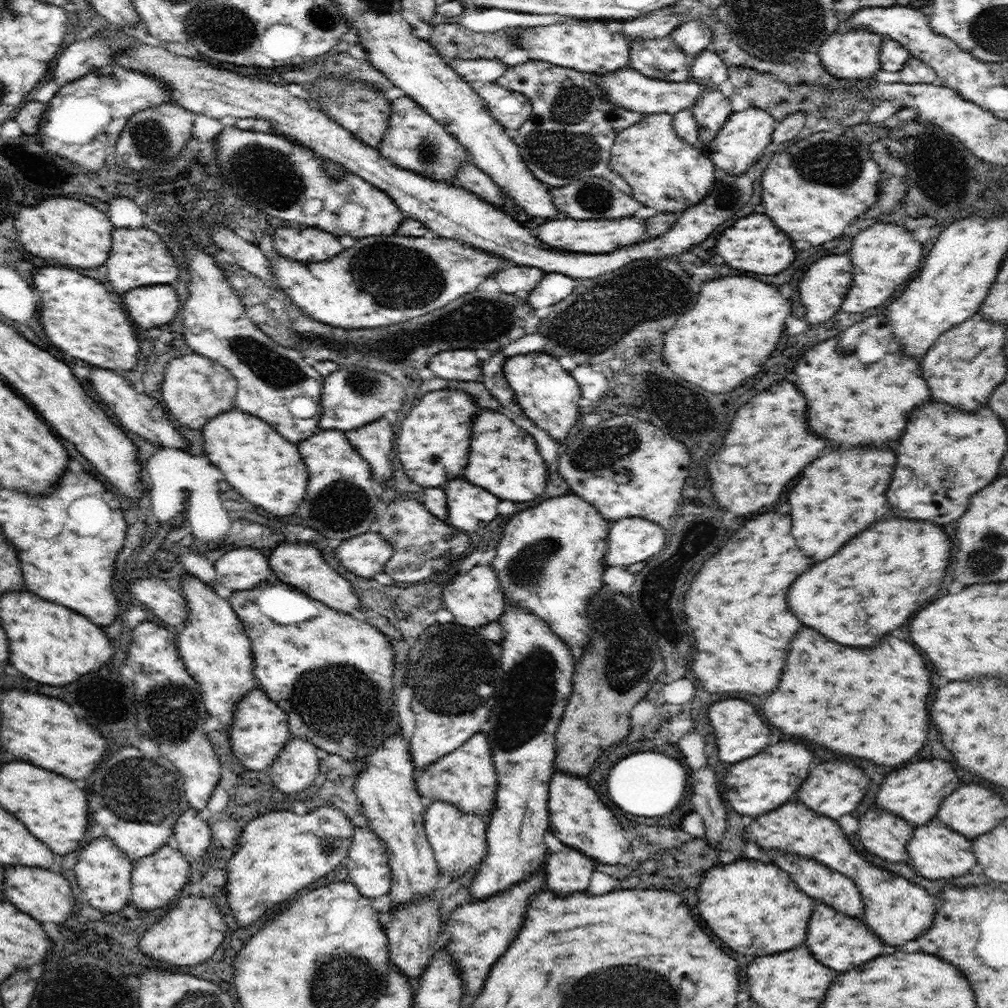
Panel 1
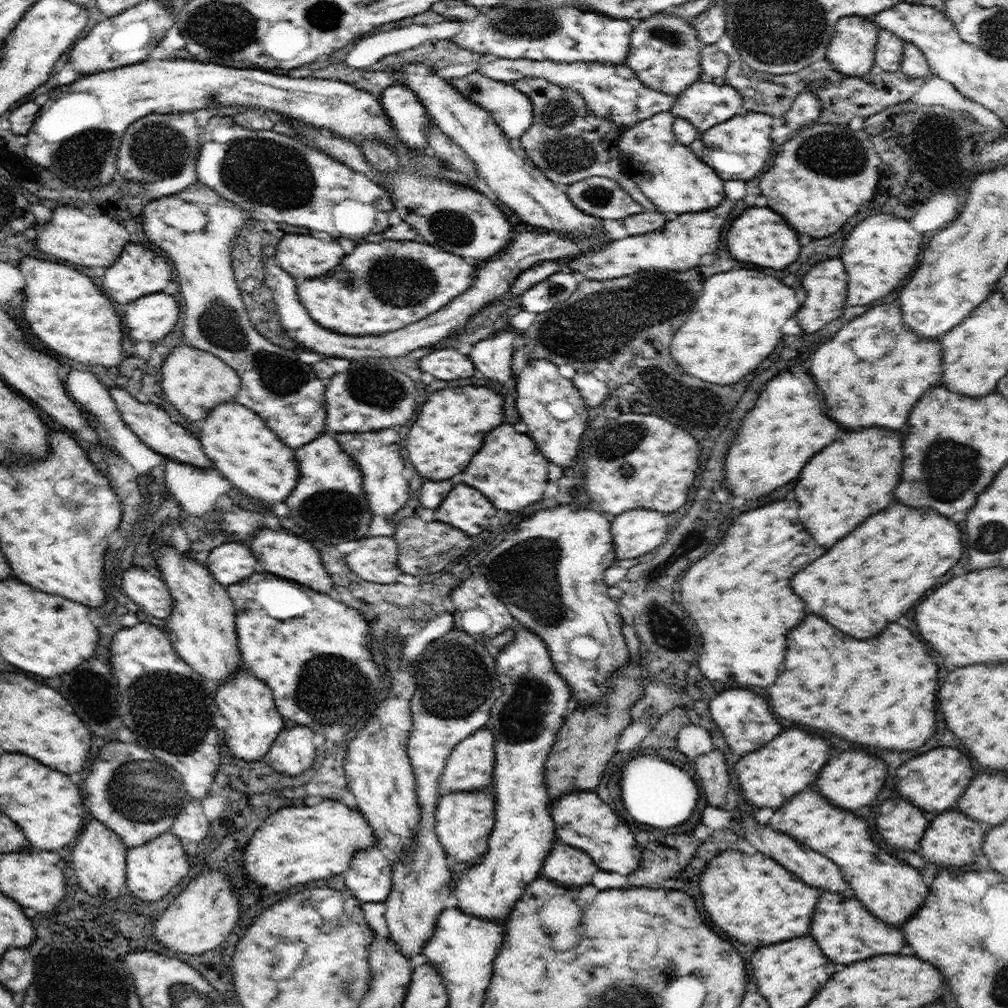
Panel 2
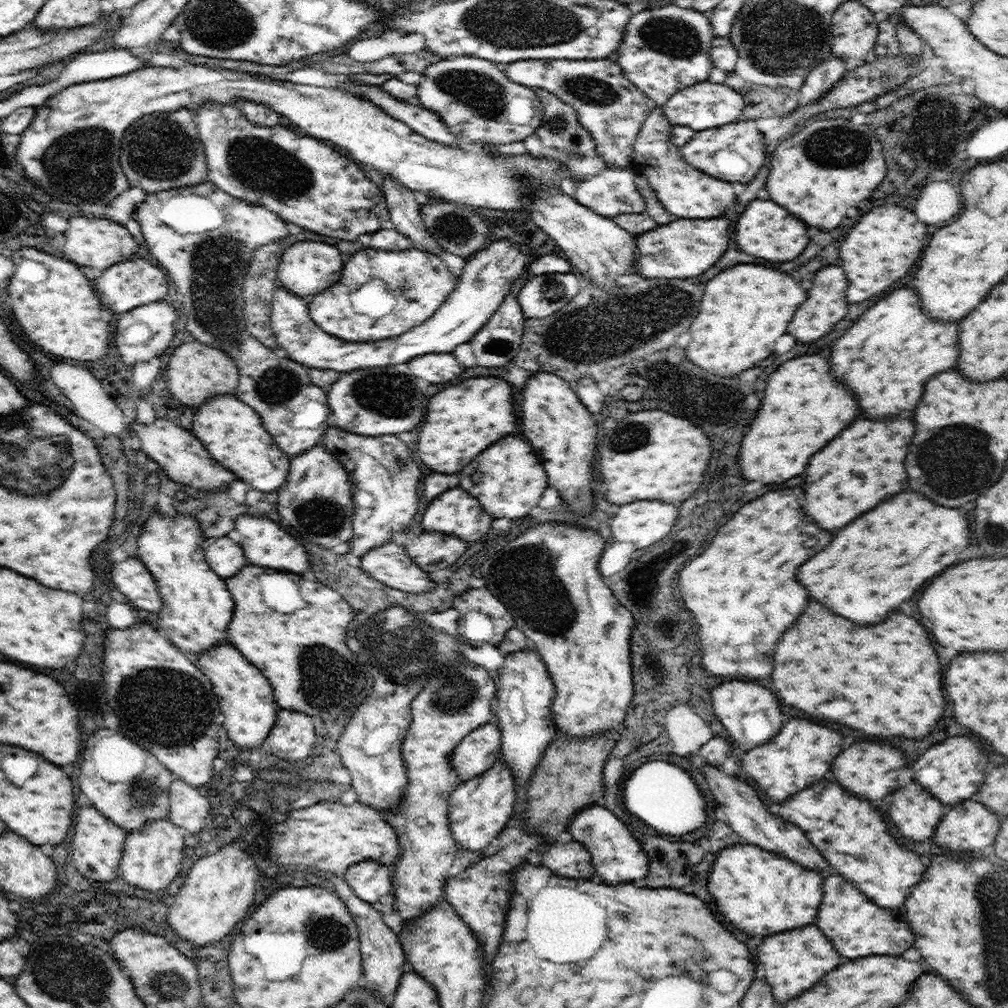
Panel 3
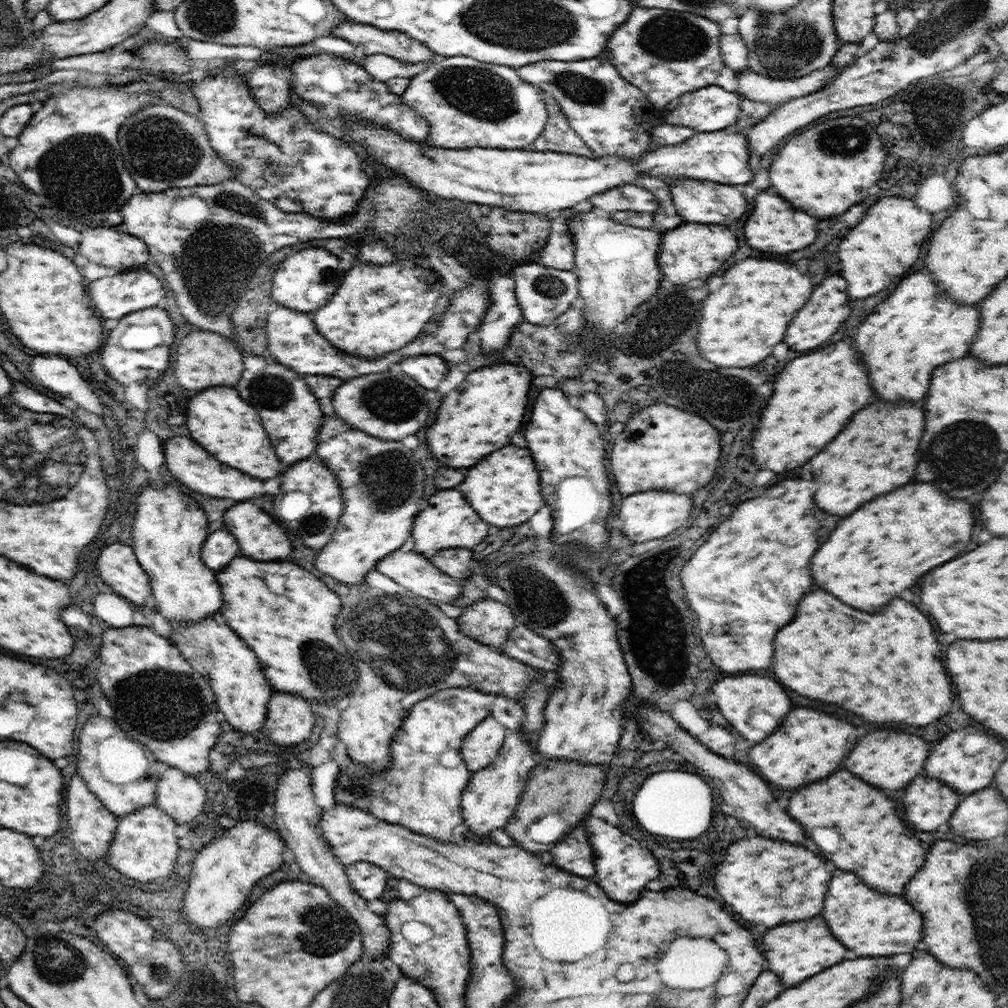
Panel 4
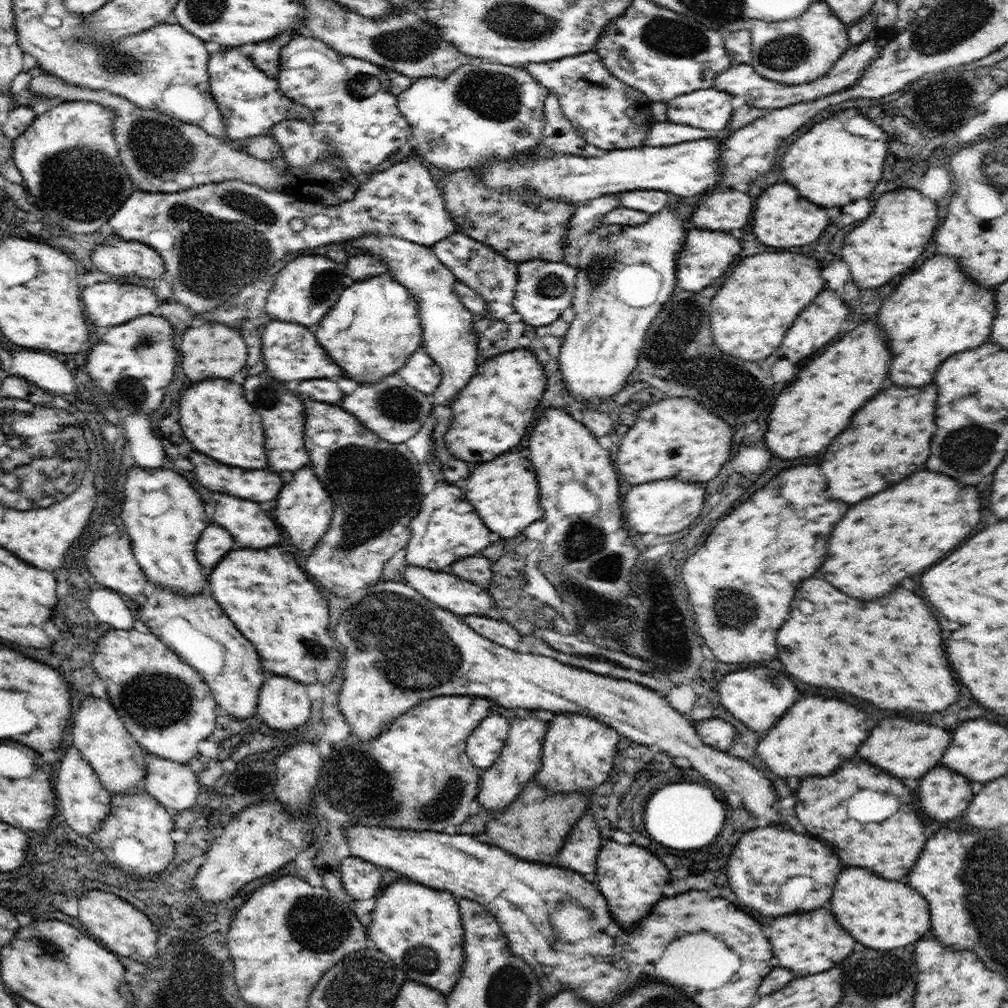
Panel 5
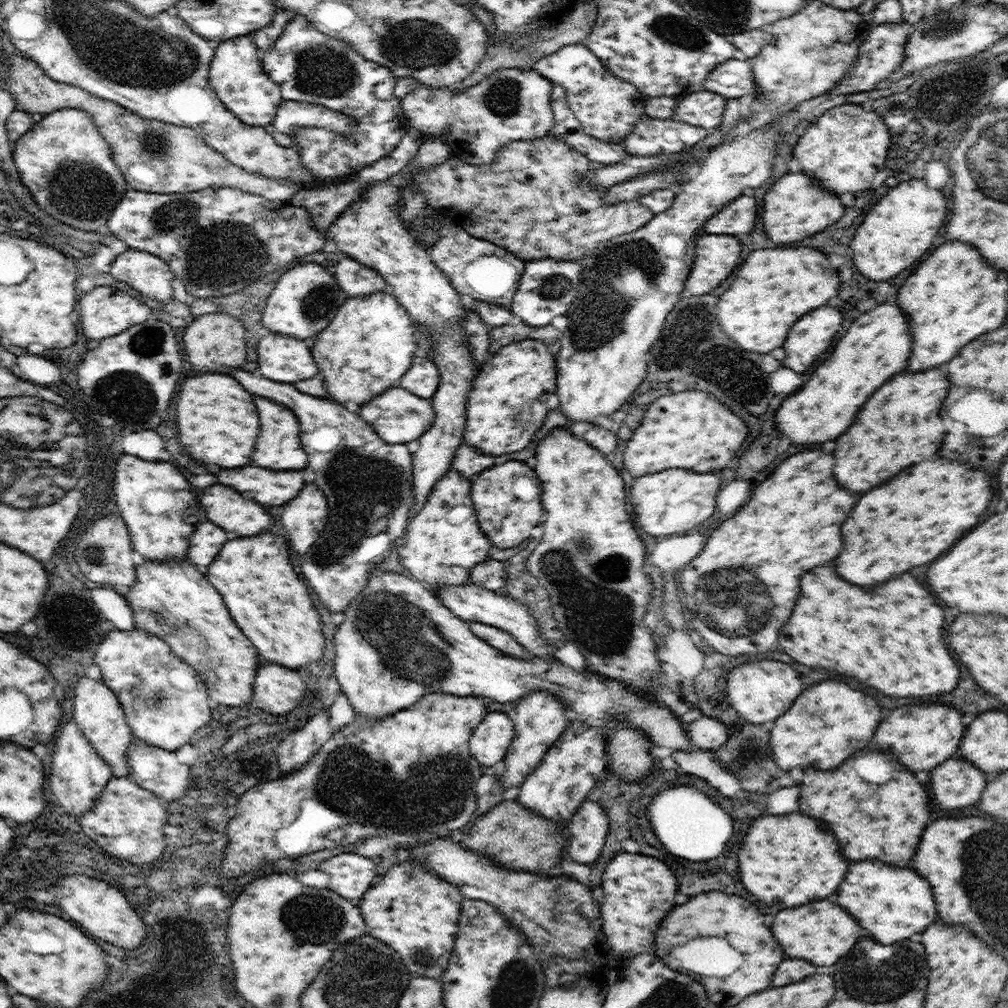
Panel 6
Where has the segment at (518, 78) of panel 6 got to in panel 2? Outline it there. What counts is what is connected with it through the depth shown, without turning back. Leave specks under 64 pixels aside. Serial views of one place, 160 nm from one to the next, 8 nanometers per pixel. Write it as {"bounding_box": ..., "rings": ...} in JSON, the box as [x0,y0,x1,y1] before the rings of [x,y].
{"bounding_box":[447,71,533,140],"rings":[[[476,71],[461,78],[449,78],[447,81],[451,82],[466,100],[487,110],[492,120],[495,120],[495,123],[502,129],[504,136],[509,140],[520,138],[530,128],[533,121],[532,102],[528,99],[528,96],[514,87],[512,82],[505,83],[490,79],[489,76]]]}

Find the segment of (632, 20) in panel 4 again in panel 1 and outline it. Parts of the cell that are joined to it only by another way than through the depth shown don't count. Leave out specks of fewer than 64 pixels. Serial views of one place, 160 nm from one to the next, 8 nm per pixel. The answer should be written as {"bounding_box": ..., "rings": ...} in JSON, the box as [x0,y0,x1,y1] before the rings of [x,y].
{"bounding_box":[629,36,691,82],"rings":[[[669,36],[636,40],[629,51],[630,67],[648,78],[684,82],[691,79],[691,60]]]}

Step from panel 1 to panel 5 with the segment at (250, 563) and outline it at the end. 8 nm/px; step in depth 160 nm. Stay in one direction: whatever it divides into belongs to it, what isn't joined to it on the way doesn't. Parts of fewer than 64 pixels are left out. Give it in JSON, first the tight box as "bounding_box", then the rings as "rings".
{"bounding_box":[195,524,234,572],"rings":[[[210,524],[198,537],[195,555],[202,568],[210,572],[222,560],[222,556],[232,550],[232,546],[234,540],[222,526]]]}

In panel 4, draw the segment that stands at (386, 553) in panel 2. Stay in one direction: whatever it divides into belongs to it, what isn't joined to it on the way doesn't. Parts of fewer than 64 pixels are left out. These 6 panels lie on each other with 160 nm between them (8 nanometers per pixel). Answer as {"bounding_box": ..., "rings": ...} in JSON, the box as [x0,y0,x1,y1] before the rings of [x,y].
{"bounding_box":[375,550,463,607],"rings":[[[396,550],[382,558],[375,568],[395,580],[405,589],[414,594],[424,596],[424,598],[434,600],[434,602],[442,602],[444,607],[451,606],[463,593],[462,583],[459,579],[448,576],[439,568],[436,568],[428,558],[418,554],[416,551],[402,552],[402,550]]]}

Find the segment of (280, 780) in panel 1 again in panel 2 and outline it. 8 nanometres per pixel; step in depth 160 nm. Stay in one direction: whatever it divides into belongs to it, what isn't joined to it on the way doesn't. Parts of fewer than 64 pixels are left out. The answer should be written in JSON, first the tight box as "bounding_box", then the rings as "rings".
{"bounding_box":[264,724,319,776],"rings":[[[288,724],[279,732],[264,759],[272,768],[276,768],[276,772],[280,772],[280,774],[296,776],[296,774],[303,773],[313,765],[319,749],[312,741],[313,736],[314,731],[310,727]]]}

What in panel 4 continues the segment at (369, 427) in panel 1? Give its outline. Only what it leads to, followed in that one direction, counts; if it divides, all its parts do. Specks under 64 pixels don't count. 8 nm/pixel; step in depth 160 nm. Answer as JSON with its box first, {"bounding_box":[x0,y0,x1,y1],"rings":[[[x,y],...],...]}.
{"bounding_box":[314,416,424,585],"rings":[[[336,416],[324,418],[324,424],[319,430],[318,444],[314,455],[319,457],[338,479],[341,495],[344,499],[342,518],[332,535],[331,541],[318,552],[316,568],[340,583],[362,585],[366,575],[372,568],[392,552],[399,550],[411,535],[414,520],[423,506],[424,469],[420,466],[414,451],[398,440],[382,440],[370,436]]]}

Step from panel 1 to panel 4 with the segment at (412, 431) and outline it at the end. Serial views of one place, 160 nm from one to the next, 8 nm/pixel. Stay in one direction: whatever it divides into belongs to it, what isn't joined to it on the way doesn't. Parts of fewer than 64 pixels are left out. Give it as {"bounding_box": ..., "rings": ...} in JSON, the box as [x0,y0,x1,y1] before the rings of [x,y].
{"bounding_box":[427,361,531,468],"rings":[[[499,361],[492,366],[480,367],[478,370],[469,372],[460,386],[456,386],[440,404],[436,422],[428,428],[427,446],[432,450],[442,464],[450,468],[468,468],[474,466],[480,458],[486,454],[504,448],[510,444],[510,434],[516,432],[522,426],[528,393],[531,387],[531,374],[526,367],[515,365],[505,361]]]}

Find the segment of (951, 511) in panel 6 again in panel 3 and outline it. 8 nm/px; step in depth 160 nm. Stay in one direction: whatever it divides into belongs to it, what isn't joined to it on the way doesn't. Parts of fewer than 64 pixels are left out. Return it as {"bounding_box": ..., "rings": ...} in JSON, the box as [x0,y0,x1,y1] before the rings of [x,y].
{"bounding_box":[798,492,970,624],"rings":[[[900,492],[892,496],[884,504],[872,508],[864,516],[846,524],[846,528],[838,530],[834,540],[818,552],[814,558],[804,562],[798,570],[798,580],[806,586],[810,596],[820,604],[828,604],[830,610],[842,614],[844,618],[856,624],[880,624],[888,618],[892,610],[898,610],[904,600],[908,600],[918,588],[946,570],[956,562],[958,554],[970,546],[970,524],[964,514],[956,508],[944,508],[940,504],[932,504],[932,500],[920,496],[920,492]]]}

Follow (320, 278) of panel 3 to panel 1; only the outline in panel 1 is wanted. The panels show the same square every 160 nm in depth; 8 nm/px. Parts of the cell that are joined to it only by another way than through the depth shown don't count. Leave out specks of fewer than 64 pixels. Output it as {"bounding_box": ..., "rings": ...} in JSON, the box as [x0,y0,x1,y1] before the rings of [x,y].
{"bounding_box":[273,224,345,262],"rings":[[[286,224],[273,236],[273,248],[290,260],[322,262],[339,255],[345,248],[339,237],[316,226]]]}

